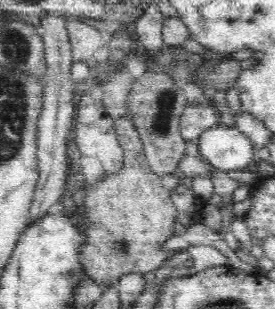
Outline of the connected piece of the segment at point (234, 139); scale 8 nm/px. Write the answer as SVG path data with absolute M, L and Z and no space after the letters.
M211 126L197 136L196 145L205 160L226 172L233 169L244 171L253 164L251 159L256 147L236 127Z

